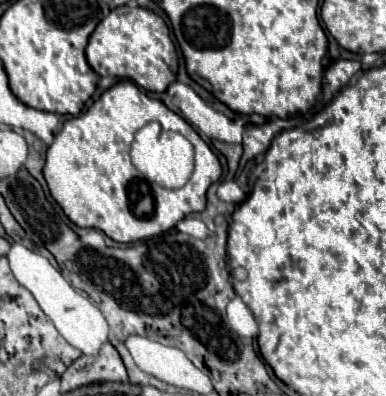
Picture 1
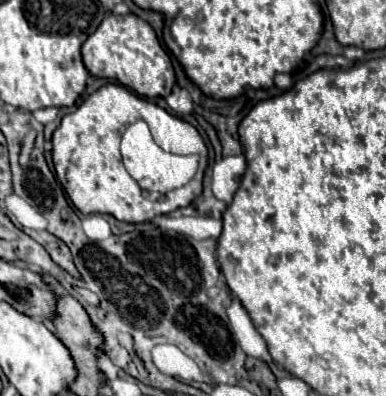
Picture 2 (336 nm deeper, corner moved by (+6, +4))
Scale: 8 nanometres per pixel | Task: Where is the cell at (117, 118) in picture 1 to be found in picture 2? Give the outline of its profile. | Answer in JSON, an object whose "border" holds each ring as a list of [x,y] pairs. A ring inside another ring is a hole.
{"border":[[[105,84],[93,92],[75,112],[63,116],[59,128],[53,134],[53,164],[59,182],[67,190],[67,196],[83,214],[113,214],[123,222],[145,222],[159,214],[169,214],[177,208],[189,206],[193,198],[201,194],[203,172],[207,168],[207,146],[201,134],[189,122],[171,116],[157,104],[139,98],[121,84]],[[135,120],[147,122],[155,142],[167,152],[199,156],[199,170],[185,186],[167,194],[143,192],[141,196],[141,188],[125,170],[119,152],[121,134]]]}

